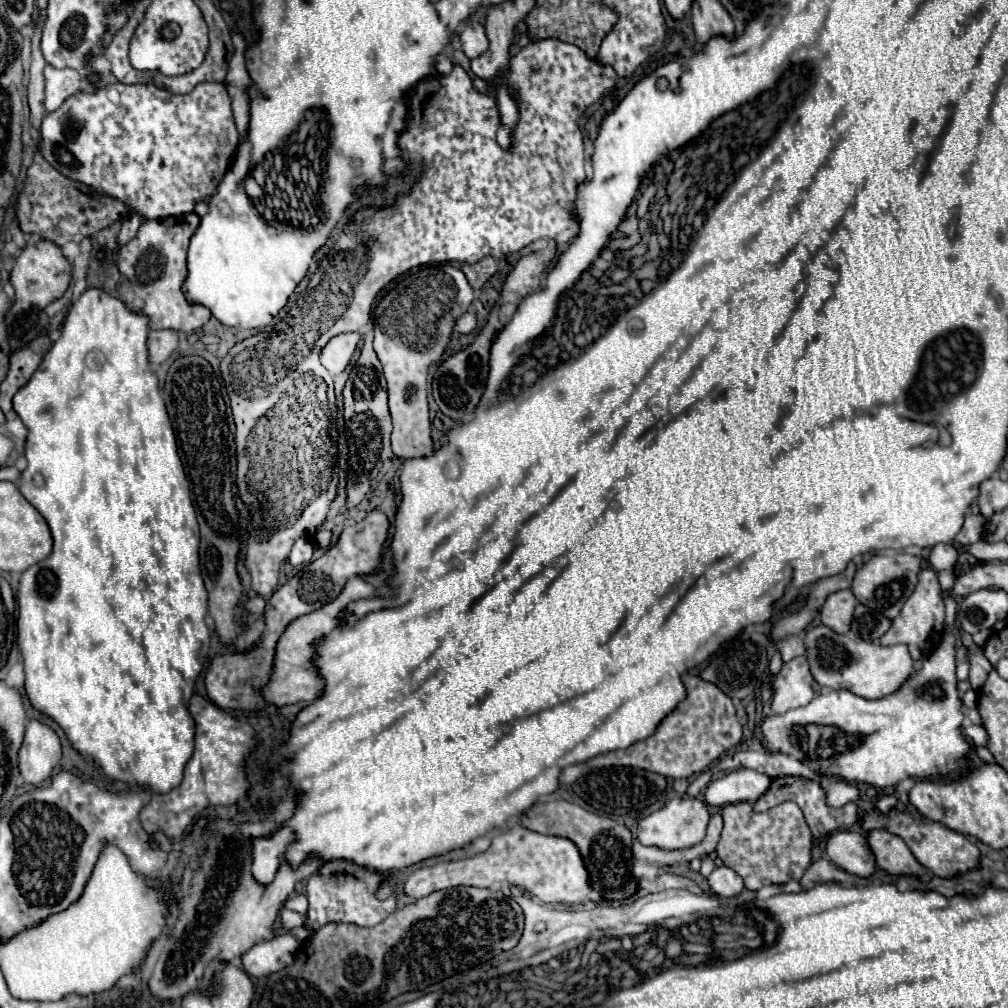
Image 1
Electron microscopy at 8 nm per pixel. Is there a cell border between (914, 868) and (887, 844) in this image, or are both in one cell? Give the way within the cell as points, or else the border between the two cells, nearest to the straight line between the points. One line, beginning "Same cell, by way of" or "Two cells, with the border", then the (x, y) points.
Same cell, by way of (900, 859)

